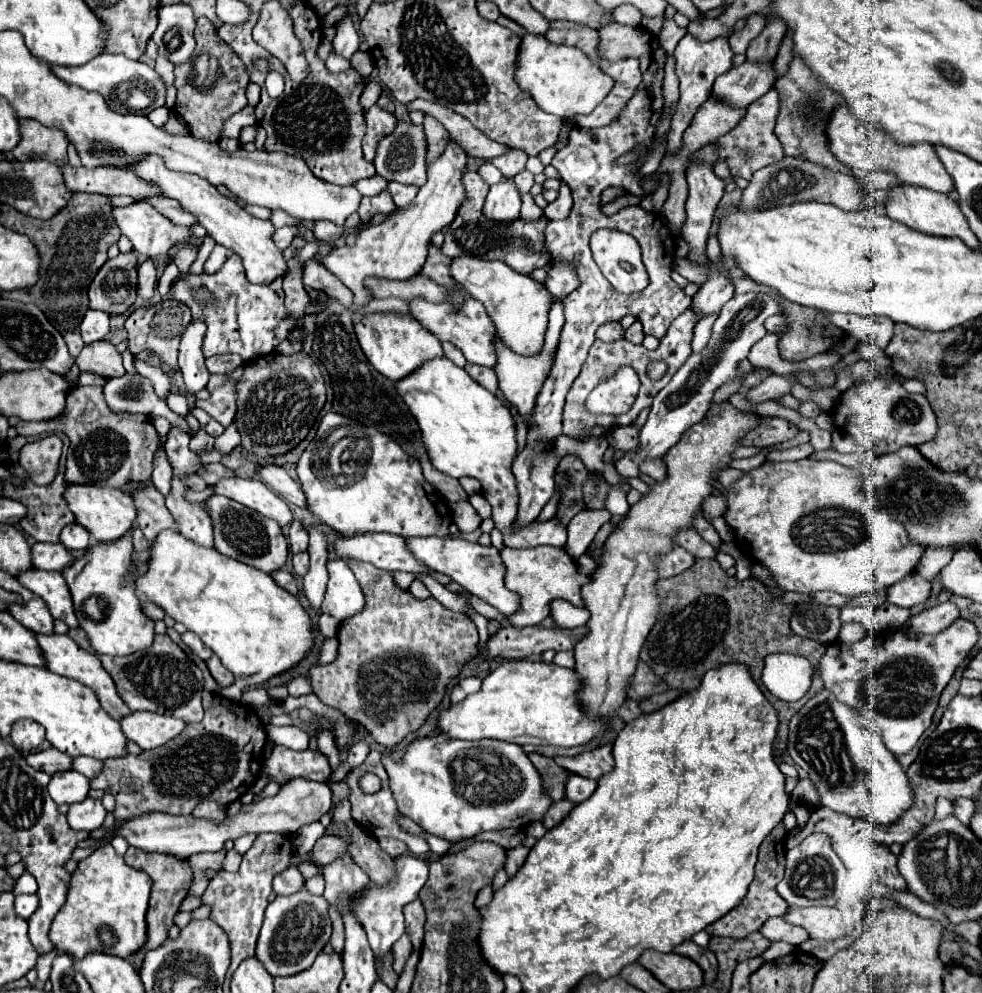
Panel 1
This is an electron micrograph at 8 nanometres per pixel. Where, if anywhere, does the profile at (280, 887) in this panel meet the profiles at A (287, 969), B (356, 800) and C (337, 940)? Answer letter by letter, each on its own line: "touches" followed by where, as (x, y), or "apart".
A: touches (289, 894)
B: apart
C: apart

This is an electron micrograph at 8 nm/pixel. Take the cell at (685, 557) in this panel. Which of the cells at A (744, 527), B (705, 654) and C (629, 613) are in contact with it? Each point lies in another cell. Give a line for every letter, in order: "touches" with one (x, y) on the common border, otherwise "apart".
A: apart
B: touches (682, 573)
C: touches (656, 560)

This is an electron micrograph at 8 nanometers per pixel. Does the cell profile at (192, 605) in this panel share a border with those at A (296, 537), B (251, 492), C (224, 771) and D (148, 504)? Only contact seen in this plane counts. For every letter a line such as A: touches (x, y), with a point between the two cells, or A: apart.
A: apart
B: apart
C: touches (227, 697)
D: touches (162, 531)

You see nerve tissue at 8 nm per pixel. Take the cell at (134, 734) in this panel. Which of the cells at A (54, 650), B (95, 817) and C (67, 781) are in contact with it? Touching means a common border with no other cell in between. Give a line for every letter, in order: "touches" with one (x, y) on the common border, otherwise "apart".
A: touches (126, 715)
B: apart
C: apart

